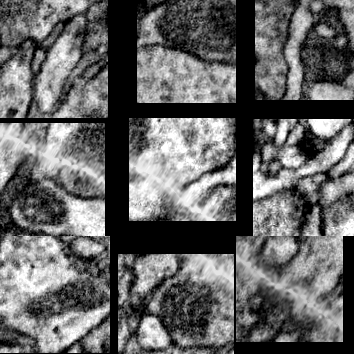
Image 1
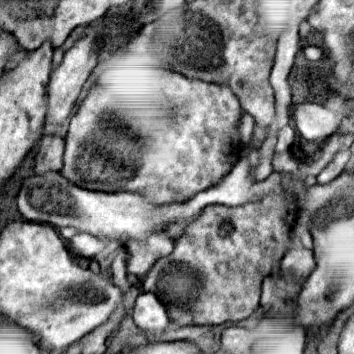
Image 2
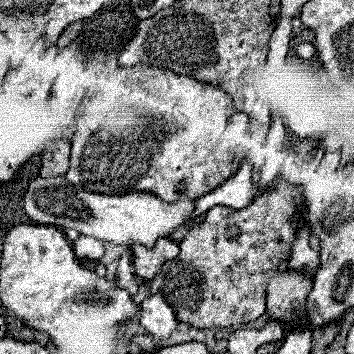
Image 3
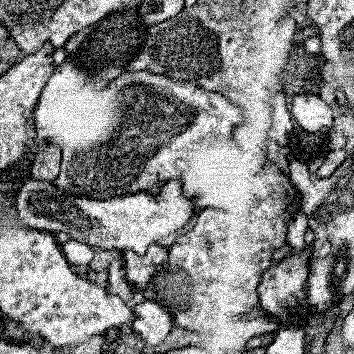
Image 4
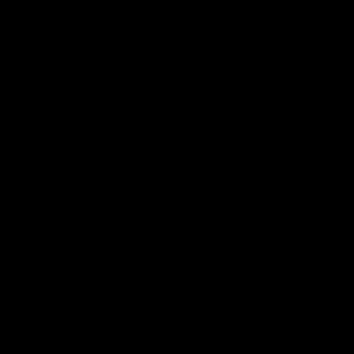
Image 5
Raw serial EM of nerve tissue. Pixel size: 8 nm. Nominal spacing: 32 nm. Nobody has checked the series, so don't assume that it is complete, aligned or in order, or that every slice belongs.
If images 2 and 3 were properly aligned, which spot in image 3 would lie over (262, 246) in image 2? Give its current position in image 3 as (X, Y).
(269, 248)

